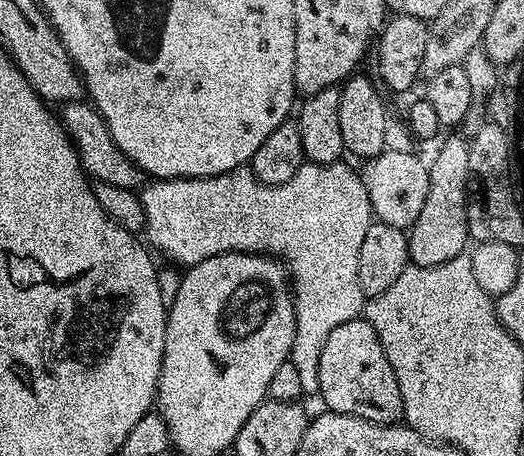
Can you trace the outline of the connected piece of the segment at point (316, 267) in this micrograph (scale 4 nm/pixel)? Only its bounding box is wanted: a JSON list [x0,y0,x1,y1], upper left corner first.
[140,162,374,325]

